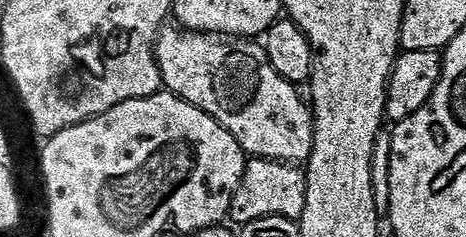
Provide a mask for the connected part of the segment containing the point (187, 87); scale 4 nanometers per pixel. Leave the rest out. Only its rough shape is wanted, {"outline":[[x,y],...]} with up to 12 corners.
{"outline":[[161,30],[163,86],[245,156],[307,164],[311,106],[259,42]]}

